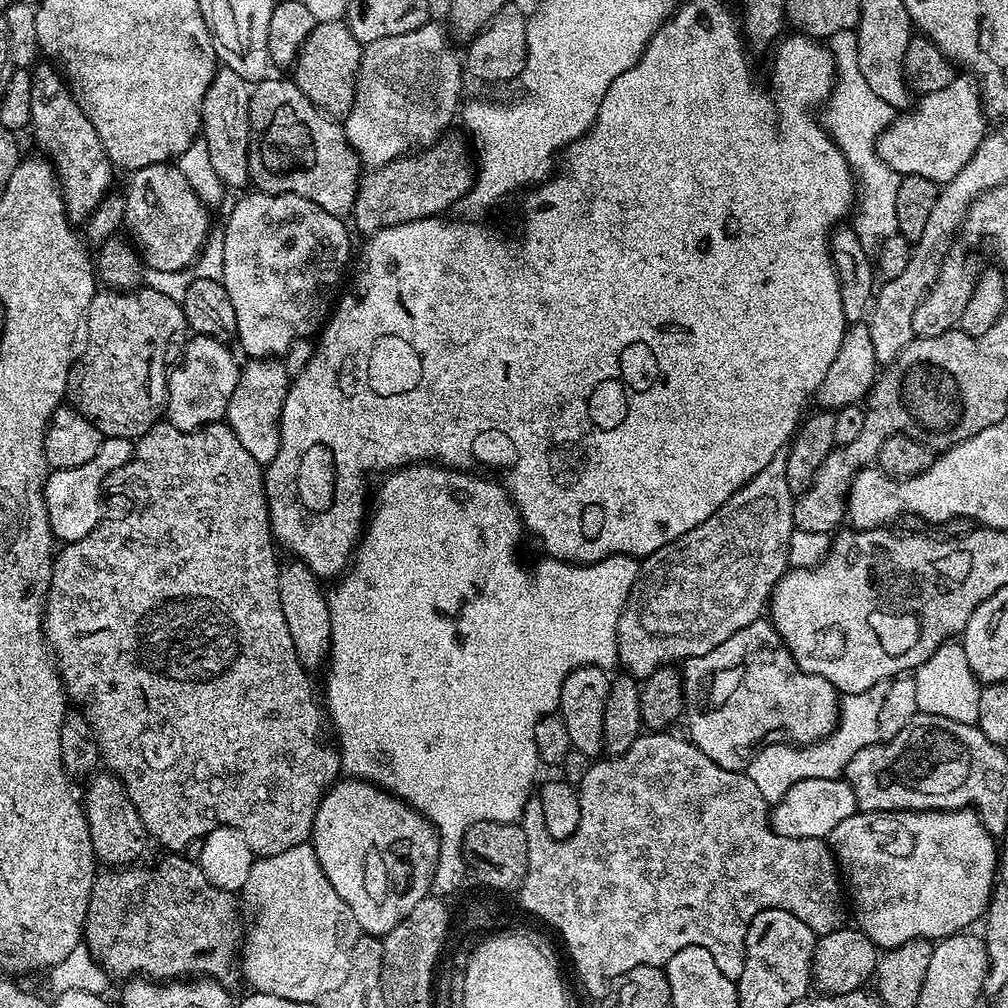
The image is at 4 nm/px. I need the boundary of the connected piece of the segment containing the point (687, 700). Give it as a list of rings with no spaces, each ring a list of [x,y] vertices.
[[[761,618],[750,622],[750,626],[742,626],[742,630],[738,630],[738,634],[730,634],[730,638],[726,638],[726,642],[722,642],[718,646],[714,646],[714,650],[710,650],[701,656],[690,656],[682,664],[682,675],[684,678],[684,715],[683,719],[688,720],[688,732],[693,744],[698,750],[702,750],[702,754],[706,754],[706,758],[710,758],[714,762],[718,762],[718,766],[722,766],[726,770],[741,771],[747,765],[748,761],[766,746],[774,746],[775,744],[817,744],[819,740],[825,740],[837,724],[840,723],[840,701],[836,687],[826,678],[822,678],[818,674],[810,674],[806,670],[802,670],[798,666],[798,662],[794,662],[794,658],[788,653],[788,647],[784,644],[783,637],[780,636],[779,630],[772,624],[771,619]]]

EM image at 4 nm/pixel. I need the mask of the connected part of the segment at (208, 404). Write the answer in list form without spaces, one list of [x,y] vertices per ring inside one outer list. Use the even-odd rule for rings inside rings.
[[[193,335],[182,349],[184,357],[177,368],[173,367],[168,373],[168,398],[166,401],[166,420],[175,428],[181,428],[183,432],[193,432],[196,428],[205,428],[208,424],[223,421],[228,414],[230,394],[234,394],[234,386],[240,381],[241,365],[236,364],[232,357],[229,345],[222,340],[216,340],[213,336]]]

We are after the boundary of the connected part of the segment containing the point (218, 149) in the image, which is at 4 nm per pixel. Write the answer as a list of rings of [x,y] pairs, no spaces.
[[[217,67],[216,77],[210,82],[210,90],[206,90],[206,98],[202,102],[202,138],[210,150],[210,162],[214,172],[224,183],[225,189],[240,188],[249,183],[248,147],[250,146],[250,98],[253,85],[244,80],[234,70]]]

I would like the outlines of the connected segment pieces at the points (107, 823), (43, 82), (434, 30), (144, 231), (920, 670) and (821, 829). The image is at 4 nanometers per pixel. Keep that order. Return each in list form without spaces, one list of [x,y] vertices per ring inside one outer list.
[[[100,771],[91,777],[93,780],[89,782],[84,796],[82,792],[82,807],[84,817],[88,819],[92,851],[101,865],[112,870],[135,865],[139,861],[136,859],[143,854],[144,847],[150,844],[150,837],[130,798],[127,786],[116,777],[115,772]]]
[[[37,63],[32,72],[30,118],[30,132],[36,135],[37,146],[45,152],[41,153],[47,157],[55,171],[64,194],[64,210],[69,220],[87,221],[109,195],[108,187],[112,184],[114,166],[108,161],[106,150],[98,138],[98,130],[94,130],[90,118],[86,118],[73,98],[72,89],[51,63]]]
[[[435,22],[423,24],[410,34],[394,34],[390,38],[378,38],[378,42],[363,45],[360,56],[360,73],[356,76],[356,98],[347,109],[342,127],[349,144],[360,157],[361,165],[369,169],[381,168],[400,156],[415,154],[429,148],[449,131],[452,119],[457,119],[462,108],[460,95],[464,92],[466,68],[462,56],[444,37]]]
[[[171,163],[155,164],[139,168],[131,173],[128,192],[124,196],[126,214],[124,222],[127,231],[132,231],[131,239],[138,249],[143,263],[153,268],[153,273],[159,274],[166,271],[183,270],[189,268],[196,261],[196,257],[203,250],[204,241],[207,239],[210,224],[208,224],[209,209],[200,201],[198,194],[190,188],[190,182],[182,178],[179,167]]]
[[[963,643],[940,644],[938,650],[934,650],[934,654],[930,654],[926,662],[922,662],[922,666],[914,669],[912,681],[918,697],[918,712],[938,714],[942,718],[950,718],[950,722],[978,724],[978,702],[982,685],[976,679],[974,670],[970,670]]]
[[[806,778],[802,782],[794,782],[790,790],[771,809],[772,829],[778,834],[790,838],[810,838],[824,840],[831,837],[834,826],[843,822],[857,812],[854,790],[847,779]]]

